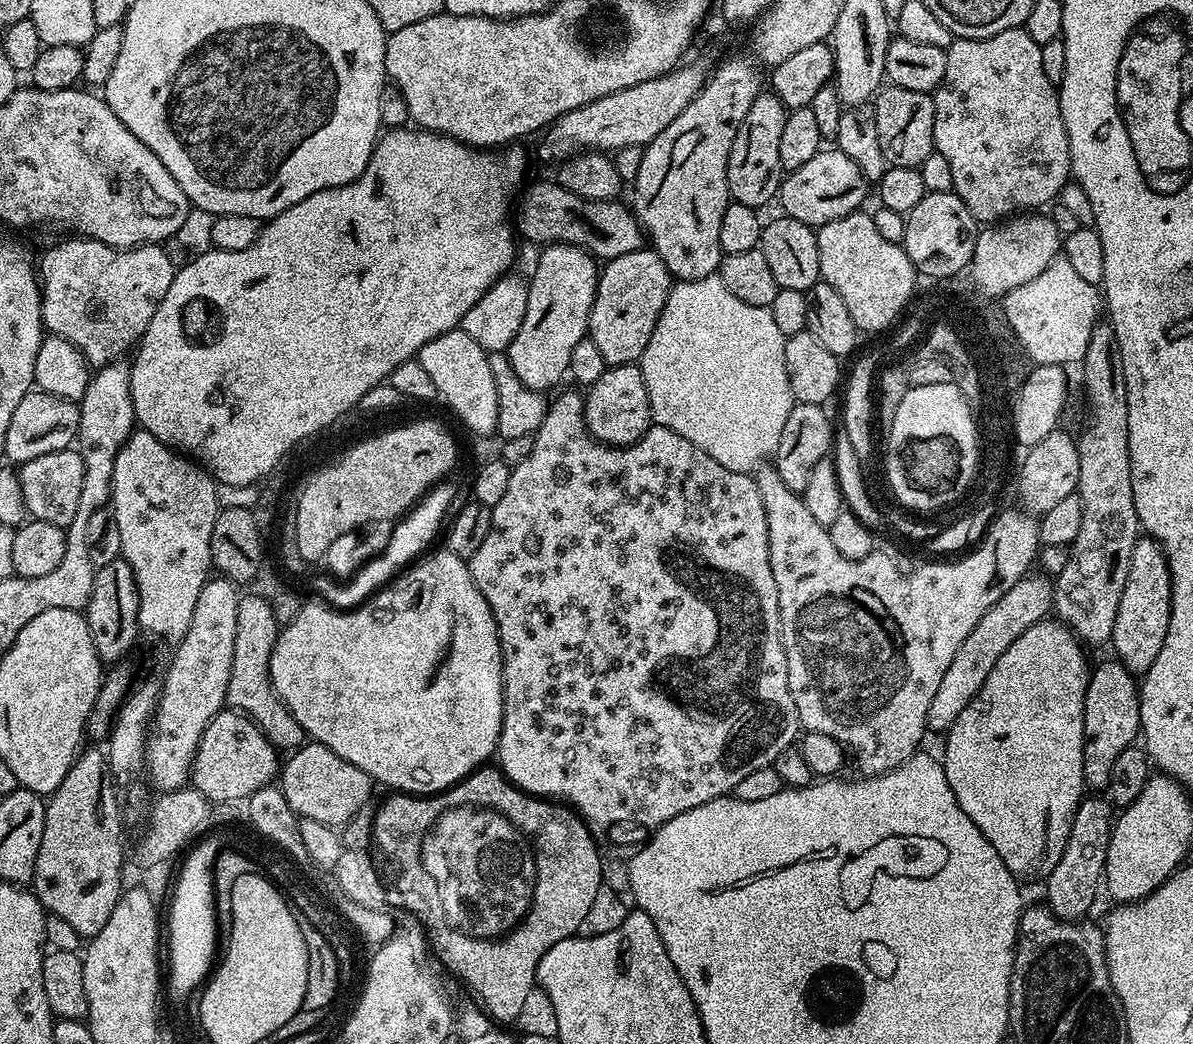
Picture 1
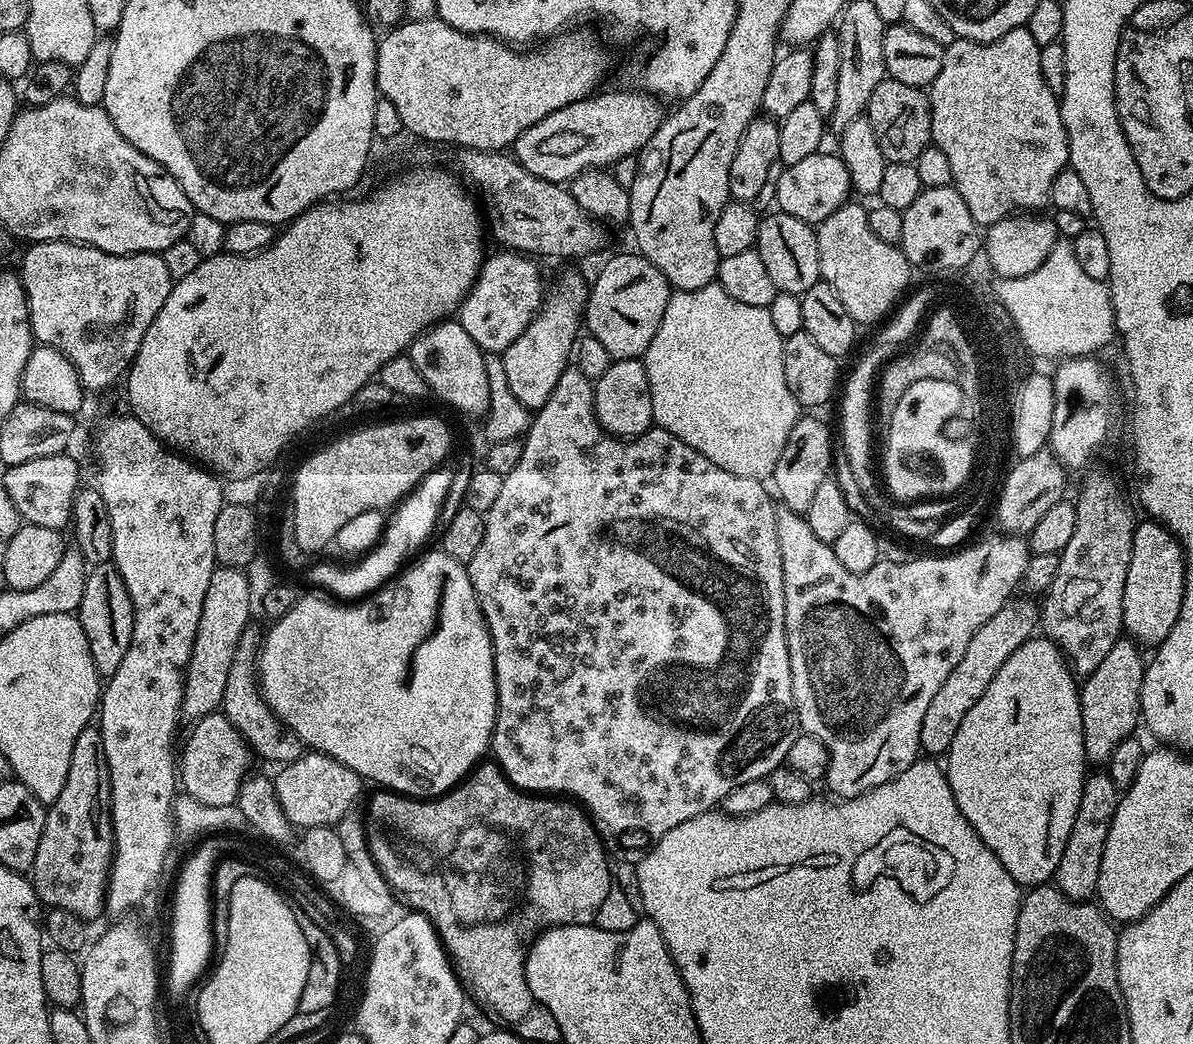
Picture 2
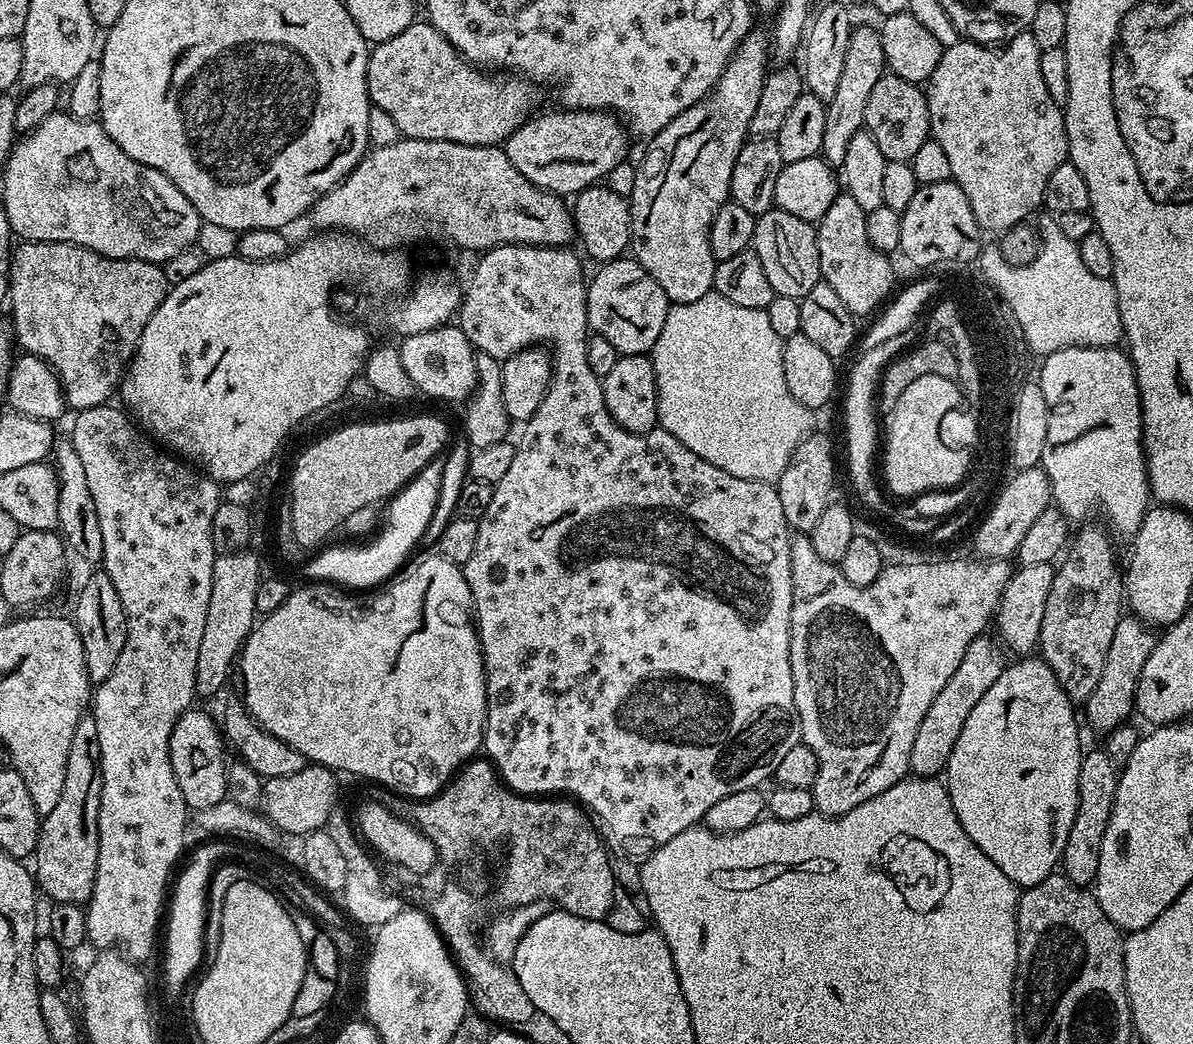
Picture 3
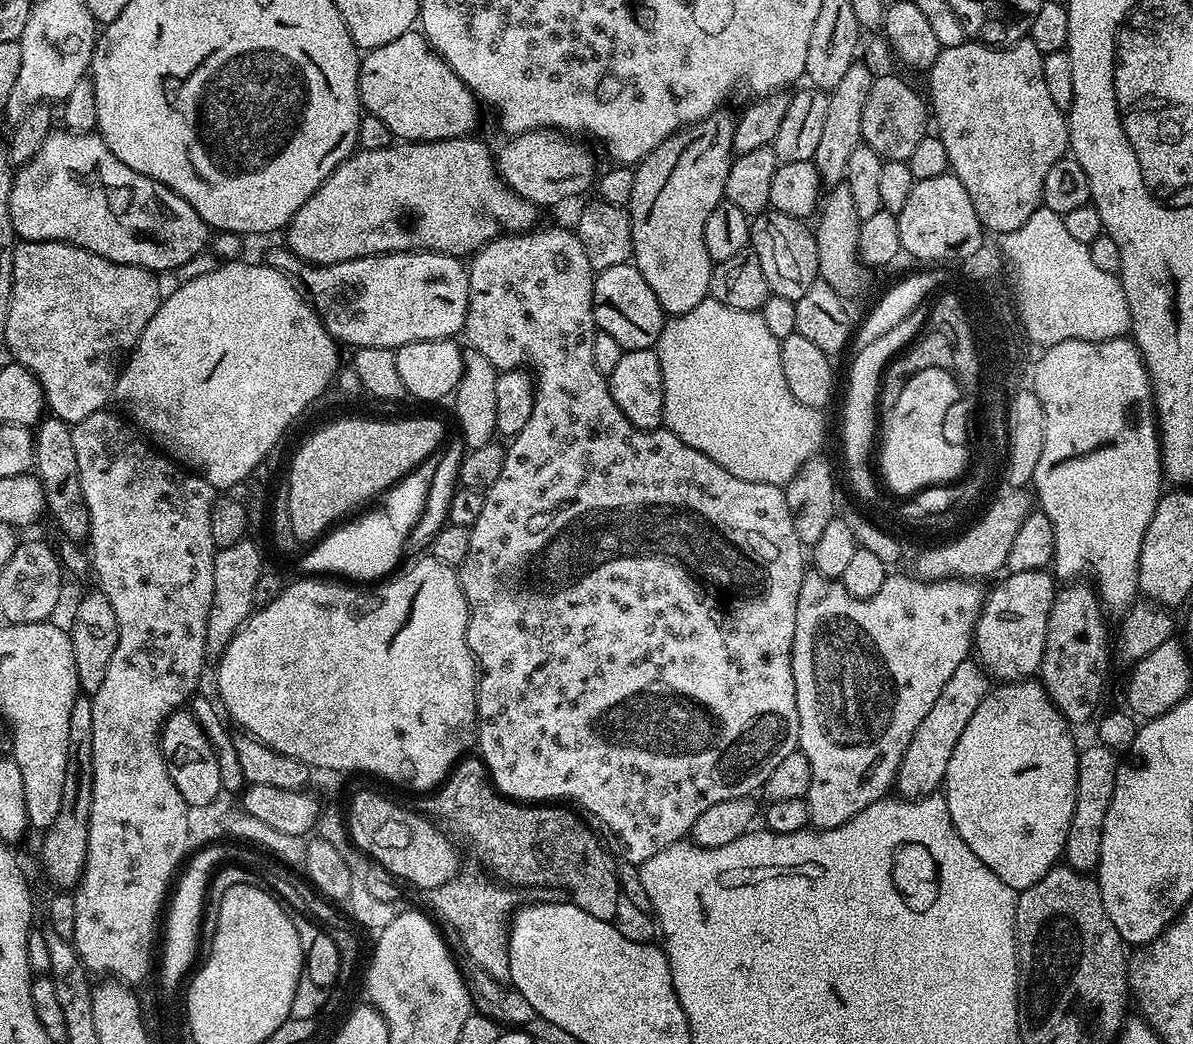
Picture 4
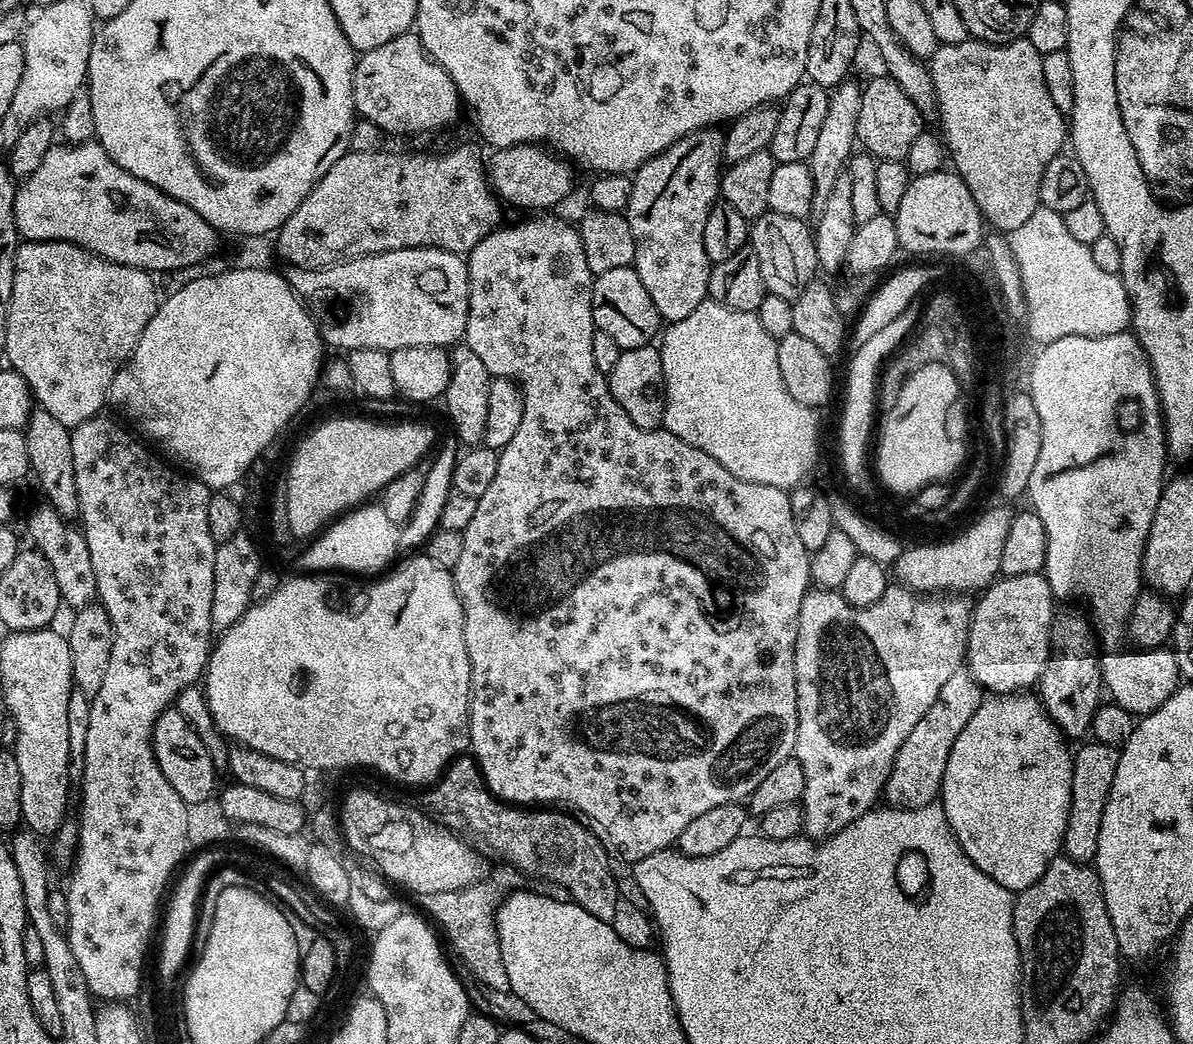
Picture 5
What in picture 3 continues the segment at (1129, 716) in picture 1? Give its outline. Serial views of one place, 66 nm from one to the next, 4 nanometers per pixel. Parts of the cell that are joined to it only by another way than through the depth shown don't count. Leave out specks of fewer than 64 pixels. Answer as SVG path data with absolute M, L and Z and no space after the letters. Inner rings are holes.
M1121 615L1110 642L1110 651L1106 654L1106 662L1102 666L1102 674L1098 677L1098 686L1094 686L1094 694L1090 694L1082 708L1082 712L1088 715L1089 722L1101 734L1114 731L1129 719L1128 715L1133 715L1142 666L1146 666L1146 658L1150 658L1158 639L1157 633L1152 632L1155 631L1137 616Z

